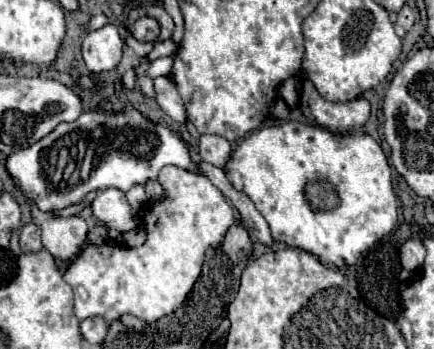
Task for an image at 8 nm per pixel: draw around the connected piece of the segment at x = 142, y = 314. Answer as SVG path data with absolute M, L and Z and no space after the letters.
M165 166L157 180L163 186L163 196L161 196L163 204L149 204L139 218L139 228L145 230L147 234L143 246L125 248L119 244L111 244L109 240L105 240L101 246L87 244L65 270L63 278L73 288L73 296L75 296L73 310L79 320L89 316L103 316L107 322L111 322L121 318L123 314L133 314L143 322L151 324L163 314L175 312L183 304L193 284L197 282L207 248L221 246L227 230L237 222L235 212L227 204L225 196L203 174L179 166Z

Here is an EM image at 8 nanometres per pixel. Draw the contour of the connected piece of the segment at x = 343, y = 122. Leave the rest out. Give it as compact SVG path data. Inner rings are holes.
M301 74L299 108L309 120L327 126L331 132L337 134L343 134L351 126L363 126L369 118L369 102L365 98L347 104L335 104L323 100L315 90L315 86L305 78L305 74Z

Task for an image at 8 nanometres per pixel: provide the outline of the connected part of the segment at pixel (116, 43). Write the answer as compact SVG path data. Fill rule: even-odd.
M107 24L93 30L83 40L83 60L91 74L111 70L119 64L123 52L123 40L115 24Z

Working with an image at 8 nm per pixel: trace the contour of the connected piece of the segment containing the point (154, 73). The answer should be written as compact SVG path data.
M163 56L163 58L155 60L155 62L149 66L147 74L149 74L151 78L157 78L157 76L167 76L167 74L171 72L171 64L173 64L173 56Z

